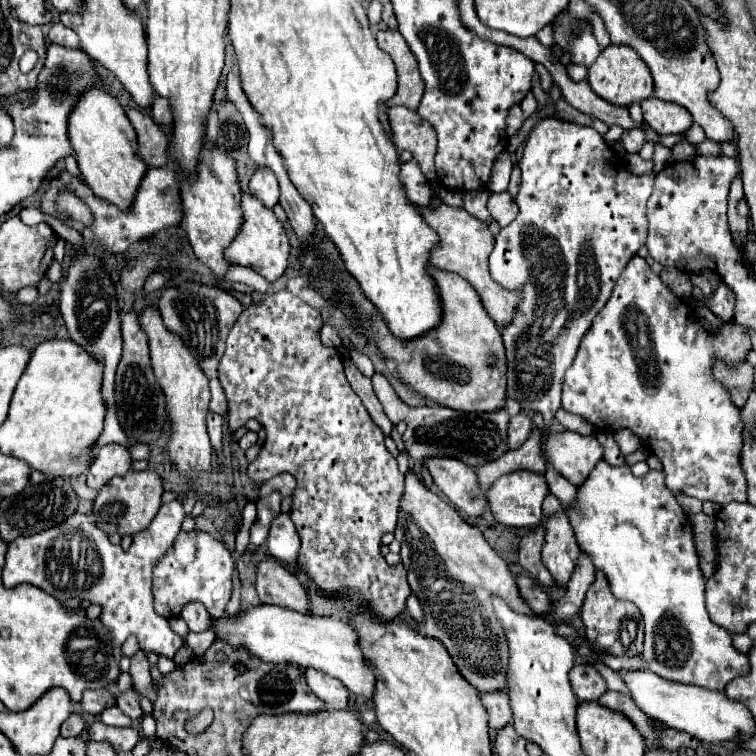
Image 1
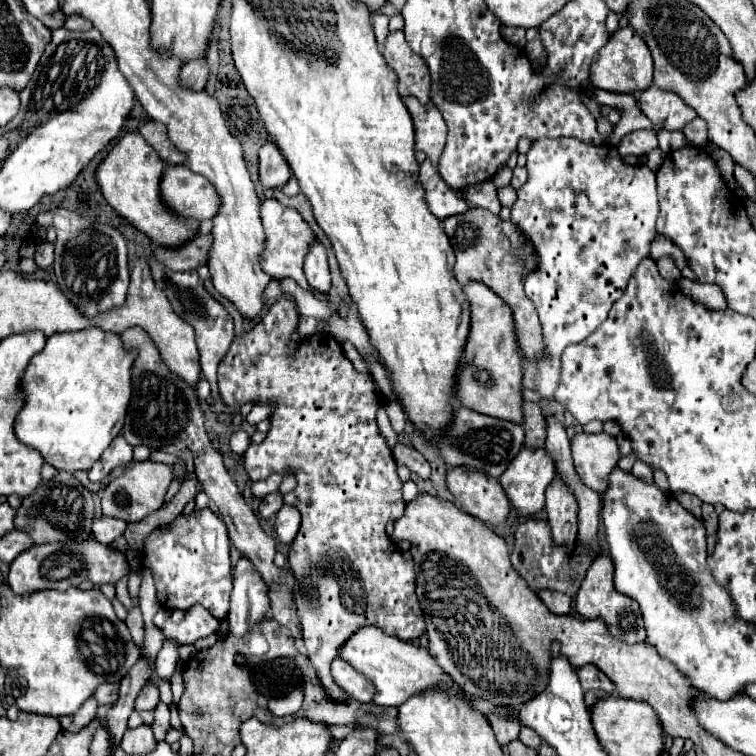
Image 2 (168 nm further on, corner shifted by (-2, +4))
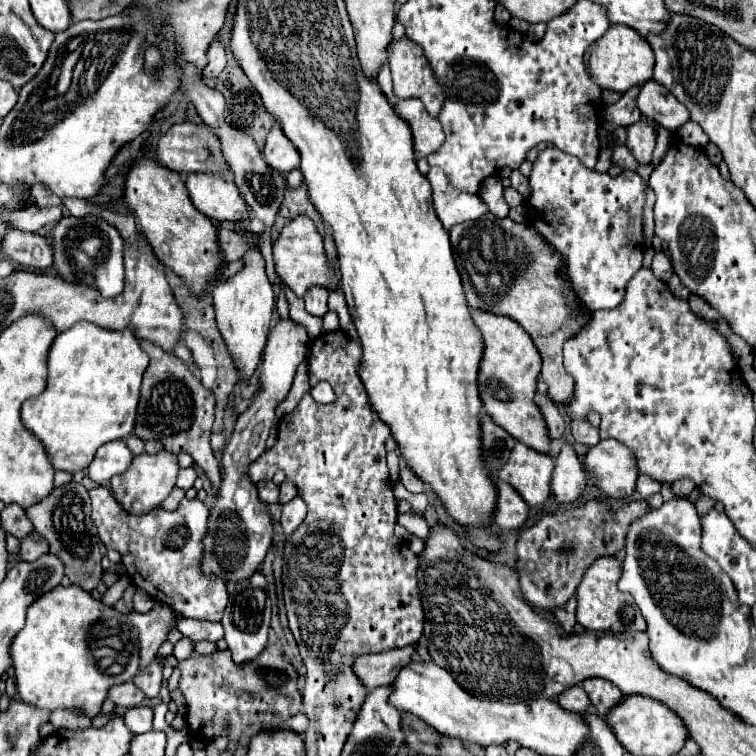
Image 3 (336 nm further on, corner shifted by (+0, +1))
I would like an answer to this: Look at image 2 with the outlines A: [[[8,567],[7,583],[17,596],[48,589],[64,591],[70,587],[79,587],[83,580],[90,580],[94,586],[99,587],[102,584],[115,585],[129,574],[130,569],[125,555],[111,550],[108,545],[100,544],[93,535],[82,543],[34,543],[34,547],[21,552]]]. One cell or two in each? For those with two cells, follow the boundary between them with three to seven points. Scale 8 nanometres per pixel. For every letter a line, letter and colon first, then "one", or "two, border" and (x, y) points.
A: one

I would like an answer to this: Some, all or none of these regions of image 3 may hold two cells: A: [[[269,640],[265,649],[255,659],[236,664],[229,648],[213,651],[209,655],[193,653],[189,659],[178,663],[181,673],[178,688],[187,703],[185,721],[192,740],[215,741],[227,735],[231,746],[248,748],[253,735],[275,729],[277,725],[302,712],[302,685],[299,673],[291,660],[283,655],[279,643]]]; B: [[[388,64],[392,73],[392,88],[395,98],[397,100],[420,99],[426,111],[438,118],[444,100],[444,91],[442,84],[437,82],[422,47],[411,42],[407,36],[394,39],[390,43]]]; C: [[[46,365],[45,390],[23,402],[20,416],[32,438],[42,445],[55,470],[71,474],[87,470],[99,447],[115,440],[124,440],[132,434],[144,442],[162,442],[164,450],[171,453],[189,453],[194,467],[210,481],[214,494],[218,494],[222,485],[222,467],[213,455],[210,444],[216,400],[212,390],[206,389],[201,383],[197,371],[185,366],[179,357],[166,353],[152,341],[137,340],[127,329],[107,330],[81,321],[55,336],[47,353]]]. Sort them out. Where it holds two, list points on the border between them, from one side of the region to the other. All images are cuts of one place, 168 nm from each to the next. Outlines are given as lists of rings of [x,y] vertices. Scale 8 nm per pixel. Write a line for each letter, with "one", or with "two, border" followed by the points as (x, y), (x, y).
A: one
B: one
C: two, border (139, 340), (138, 345), (149, 360), (140, 382), (132, 433)

